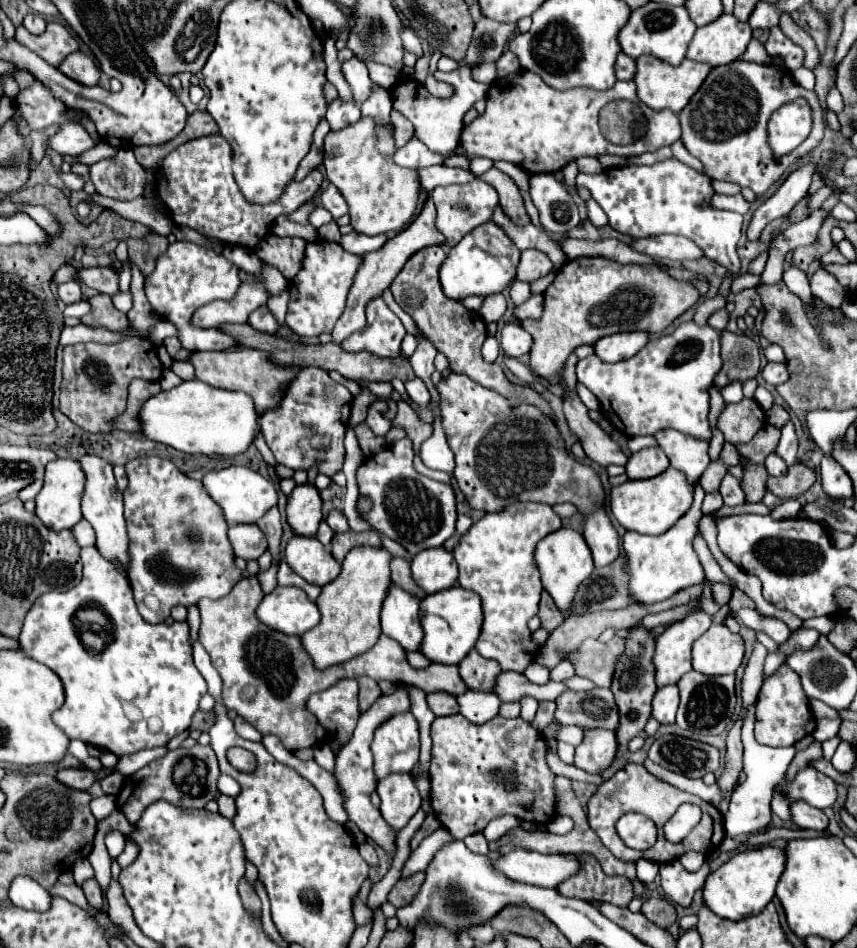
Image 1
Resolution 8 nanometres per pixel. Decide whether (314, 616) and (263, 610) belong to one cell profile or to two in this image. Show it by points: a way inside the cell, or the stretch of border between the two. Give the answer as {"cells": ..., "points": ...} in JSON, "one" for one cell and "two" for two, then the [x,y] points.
{"cells":"one","points":[[313,611],[281,611]]}

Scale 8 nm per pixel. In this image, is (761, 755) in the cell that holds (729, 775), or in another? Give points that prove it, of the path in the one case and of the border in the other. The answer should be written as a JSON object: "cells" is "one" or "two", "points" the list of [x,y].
{"cells":"two","points":[[743,770],[743,742],[741,739],[741,727],[742,718],[745,716],[745,709]]}

